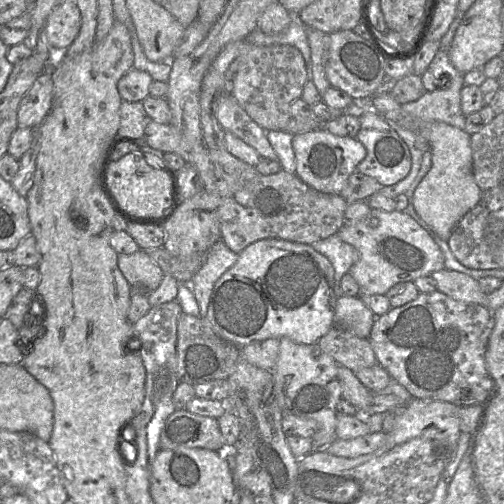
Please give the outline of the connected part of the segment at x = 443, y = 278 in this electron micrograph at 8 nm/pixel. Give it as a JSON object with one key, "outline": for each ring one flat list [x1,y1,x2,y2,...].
{"outline":[[443,269,431,274,437,282,437,290,454,300,475,303,486,307,487,295,477,280,465,273]]}

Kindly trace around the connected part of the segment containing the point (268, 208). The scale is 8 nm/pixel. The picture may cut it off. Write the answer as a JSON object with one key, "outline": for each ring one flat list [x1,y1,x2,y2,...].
{"outline":[[153,120,148,123,143,138,139,140,148,147,162,153,176,153,188,165,195,166,201,178,203,190,221,198,217,209,221,239,236,254,242,252,250,244,262,239,282,239,293,243,311,245,337,234,344,225,344,215,348,204,346,200,339,195,322,193,313,189,296,174,287,173,282,169,276,174,264,176,256,170,256,166,253,167,256,173,228,174,217,162,212,160,204,145,190,146,174,126,160,124]]}

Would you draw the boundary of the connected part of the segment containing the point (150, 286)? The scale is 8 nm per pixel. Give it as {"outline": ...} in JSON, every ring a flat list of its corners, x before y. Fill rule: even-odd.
{"outline":[[141,249,131,255,119,254,118,267,130,286,145,294,157,289,164,275,148,252]]}

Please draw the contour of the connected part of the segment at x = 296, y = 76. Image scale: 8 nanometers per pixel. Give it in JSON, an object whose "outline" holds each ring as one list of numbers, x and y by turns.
{"outline":[[245,42,236,59,231,94,250,118,265,131,285,131,291,104,301,98,309,69,299,49,291,45,257,46]]}

